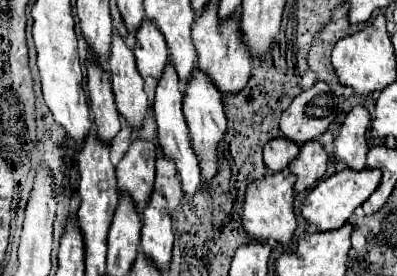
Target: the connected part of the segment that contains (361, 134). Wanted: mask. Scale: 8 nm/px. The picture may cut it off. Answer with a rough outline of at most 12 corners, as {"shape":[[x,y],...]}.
{"shape":[[349,111],[335,139],[333,157],[365,169],[371,115]]}

